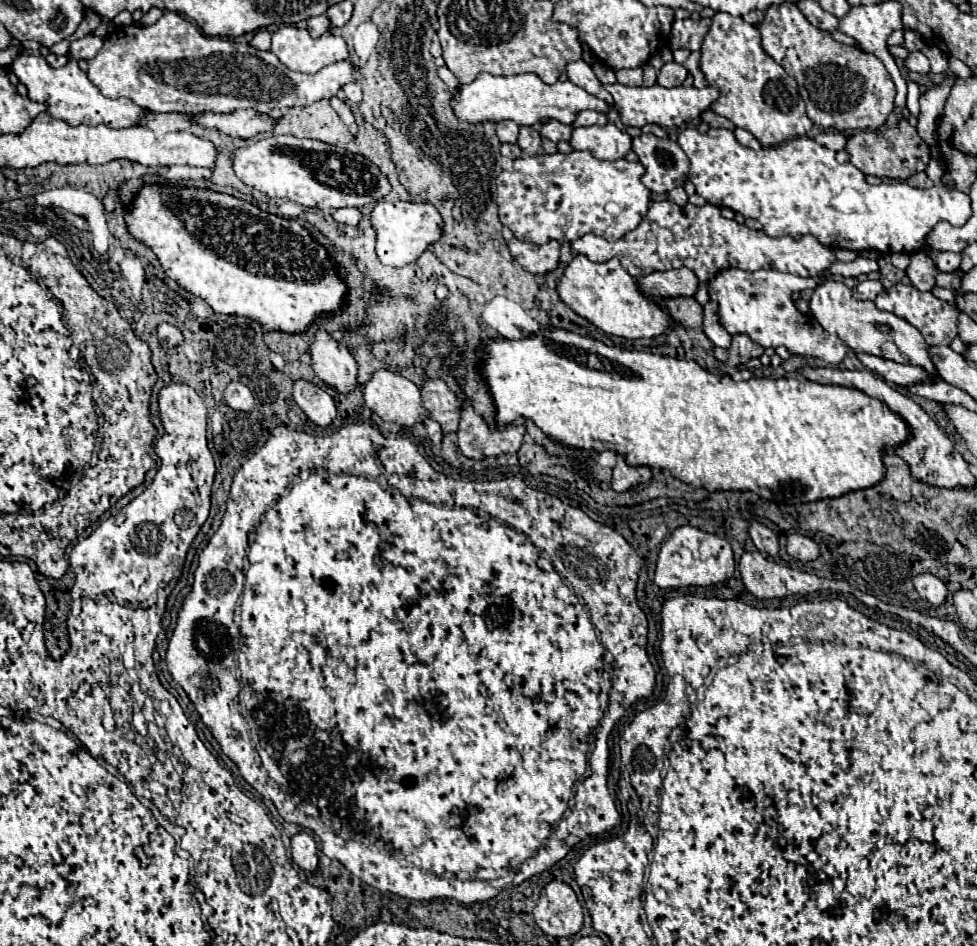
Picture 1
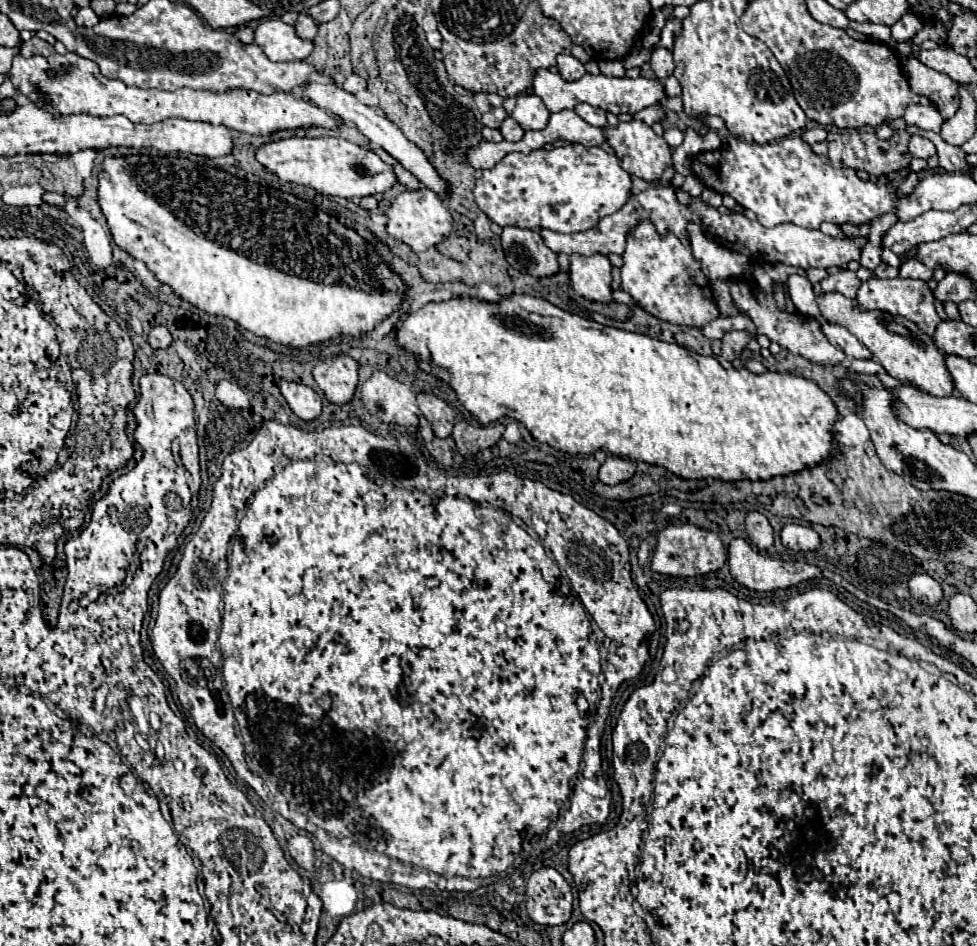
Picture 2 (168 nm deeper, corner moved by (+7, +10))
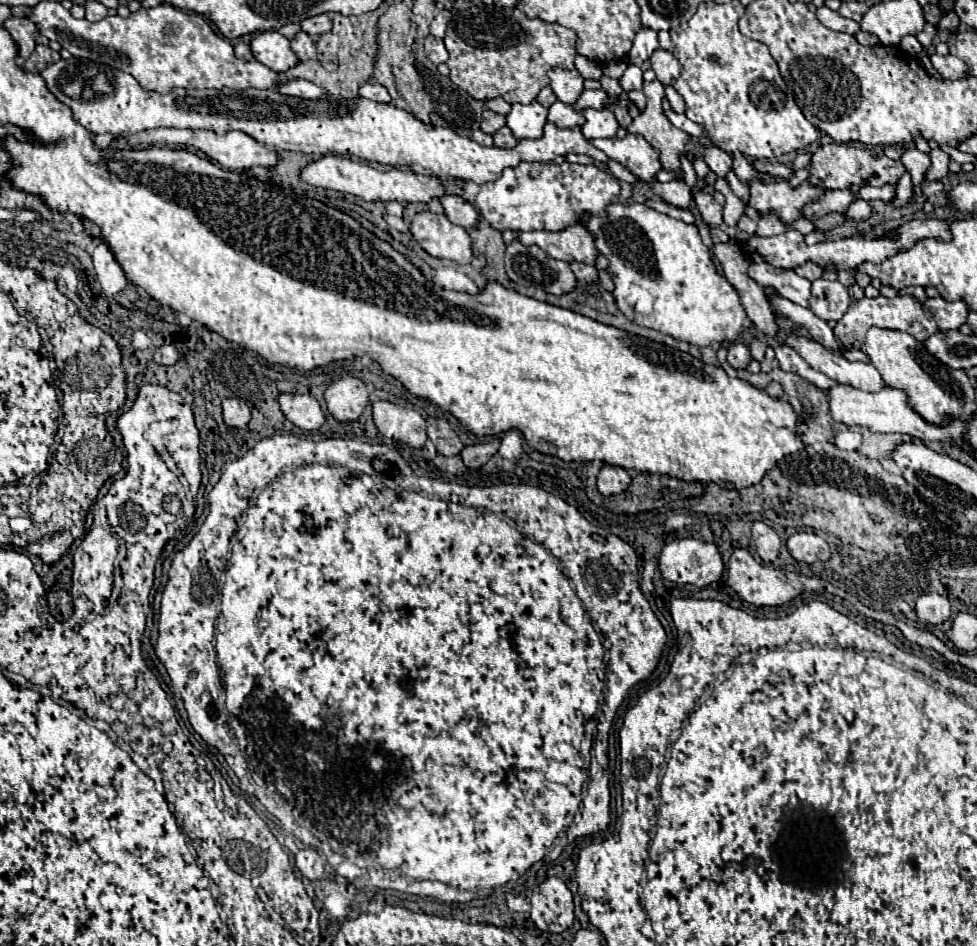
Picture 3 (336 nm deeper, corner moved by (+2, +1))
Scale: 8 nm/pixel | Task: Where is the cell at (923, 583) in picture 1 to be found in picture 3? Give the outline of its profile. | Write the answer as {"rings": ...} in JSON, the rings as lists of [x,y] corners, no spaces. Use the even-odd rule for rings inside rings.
{"rings":[[[939,594],[919,596],[917,604],[915,604],[915,612],[917,612],[917,618],[927,624],[941,624],[951,616],[949,600]]]}

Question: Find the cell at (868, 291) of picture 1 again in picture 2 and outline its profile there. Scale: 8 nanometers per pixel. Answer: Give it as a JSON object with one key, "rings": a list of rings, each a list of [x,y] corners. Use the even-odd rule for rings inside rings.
{"rings":[[[838,271],[838,273],[826,277],[824,281],[816,283],[814,293],[818,293],[818,291],[838,291],[844,297],[854,299],[860,285],[862,285],[862,281],[858,279],[858,275],[854,271]]]}

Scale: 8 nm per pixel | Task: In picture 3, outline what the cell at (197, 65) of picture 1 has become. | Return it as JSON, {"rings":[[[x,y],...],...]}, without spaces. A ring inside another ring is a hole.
{"rings":[[[41,2],[31,8],[29,16],[43,36],[49,40],[57,40],[65,50],[69,50],[77,58],[89,58],[95,62],[109,64],[111,68],[129,72],[143,88],[153,88],[155,92],[169,92],[173,86],[177,88],[275,88],[279,84],[277,74],[257,60],[245,62],[235,58],[233,46],[229,40],[215,34],[215,30],[209,26],[209,22],[195,14],[179,10],[171,4],[159,4],[155,8],[139,8],[137,12],[131,12],[127,18],[121,16],[105,16],[99,22],[89,20],[77,20],[65,10],[59,2]]]}

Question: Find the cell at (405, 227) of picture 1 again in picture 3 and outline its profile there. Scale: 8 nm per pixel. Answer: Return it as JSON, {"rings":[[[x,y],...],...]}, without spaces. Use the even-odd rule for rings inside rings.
{"rings":[[[419,212],[411,222],[411,232],[421,248],[431,256],[447,258],[457,264],[471,262],[473,250],[467,230],[449,222],[447,216]]]}

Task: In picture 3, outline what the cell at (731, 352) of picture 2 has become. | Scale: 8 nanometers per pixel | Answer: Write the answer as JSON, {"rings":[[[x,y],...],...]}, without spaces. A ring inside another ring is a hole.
{"rings":[[[733,342],[733,344],[729,344],[727,362],[729,362],[733,368],[747,368],[749,362],[751,362],[749,348],[747,348],[743,342]]]}

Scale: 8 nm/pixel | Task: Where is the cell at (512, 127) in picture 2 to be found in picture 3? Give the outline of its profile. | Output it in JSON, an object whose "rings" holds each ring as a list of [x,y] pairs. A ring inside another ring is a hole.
{"rings":[[[503,126],[501,130],[497,130],[497,132],[493,134],[493,144],[495,144],[497,148],[513,148],[513,146],[517,144],[517,140],[515,140],[513,134],[509,132],[509,128]]]}

